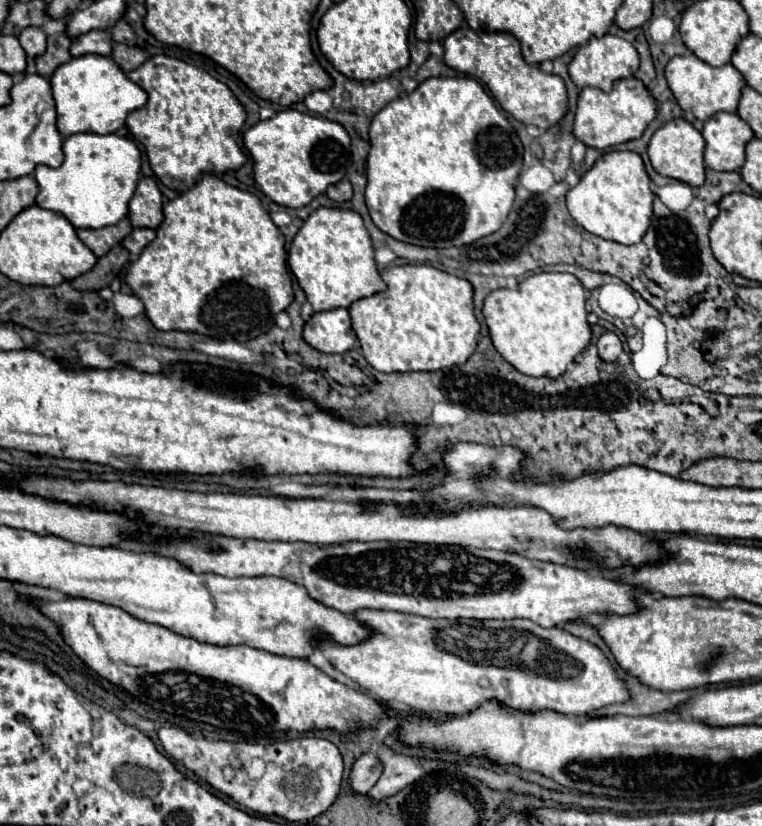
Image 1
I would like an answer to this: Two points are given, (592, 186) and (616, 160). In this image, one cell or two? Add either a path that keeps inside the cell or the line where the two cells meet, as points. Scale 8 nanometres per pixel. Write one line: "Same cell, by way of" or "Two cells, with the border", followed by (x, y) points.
Same cell, by way of (588, 181)

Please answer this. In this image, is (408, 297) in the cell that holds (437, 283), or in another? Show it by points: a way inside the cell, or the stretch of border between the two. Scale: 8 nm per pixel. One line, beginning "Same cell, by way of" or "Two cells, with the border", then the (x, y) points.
Same cell, by way of (424, 276)

